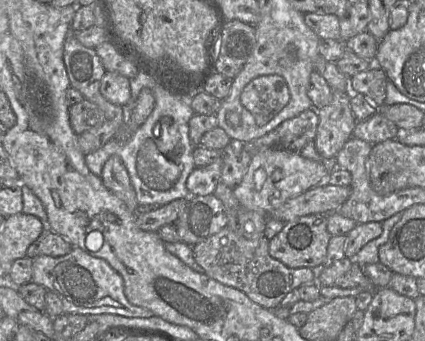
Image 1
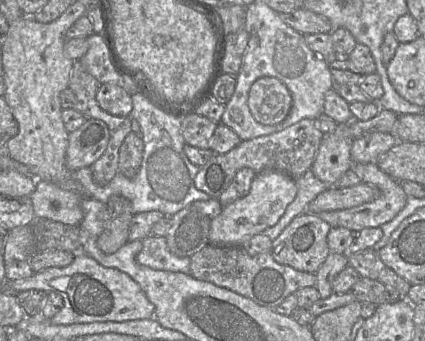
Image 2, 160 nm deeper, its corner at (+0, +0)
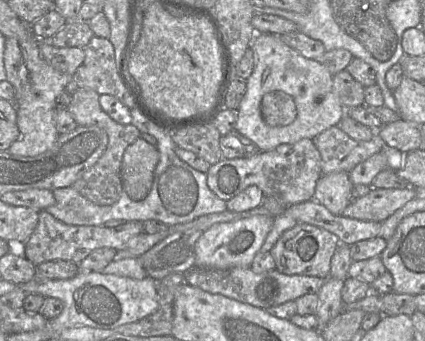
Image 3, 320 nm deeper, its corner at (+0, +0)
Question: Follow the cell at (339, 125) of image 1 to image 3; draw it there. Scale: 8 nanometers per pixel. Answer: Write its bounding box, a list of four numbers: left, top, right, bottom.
[314,173,353,216]

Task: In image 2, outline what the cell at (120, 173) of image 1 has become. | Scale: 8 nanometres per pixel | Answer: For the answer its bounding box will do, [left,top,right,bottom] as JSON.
[97,195,134,255]

